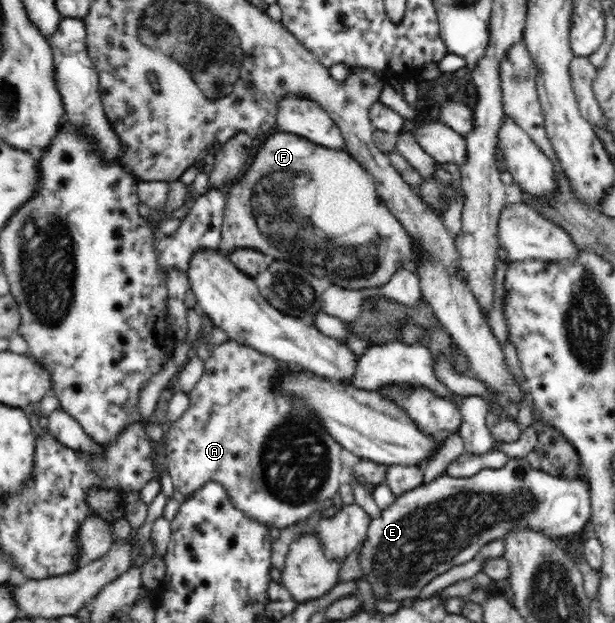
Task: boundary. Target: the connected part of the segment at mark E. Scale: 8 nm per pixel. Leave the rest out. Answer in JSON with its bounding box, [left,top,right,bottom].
[358,457,591,601]

